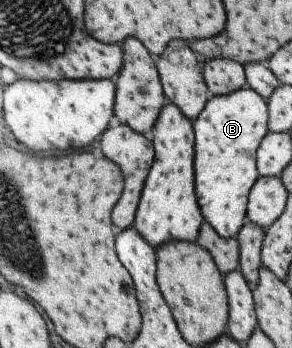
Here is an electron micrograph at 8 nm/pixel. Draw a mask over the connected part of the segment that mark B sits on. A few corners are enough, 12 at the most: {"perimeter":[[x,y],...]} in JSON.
{"perimeter":[[210,95],[193,120],[194,180],[224,238],[247,220],[267,99]]}

